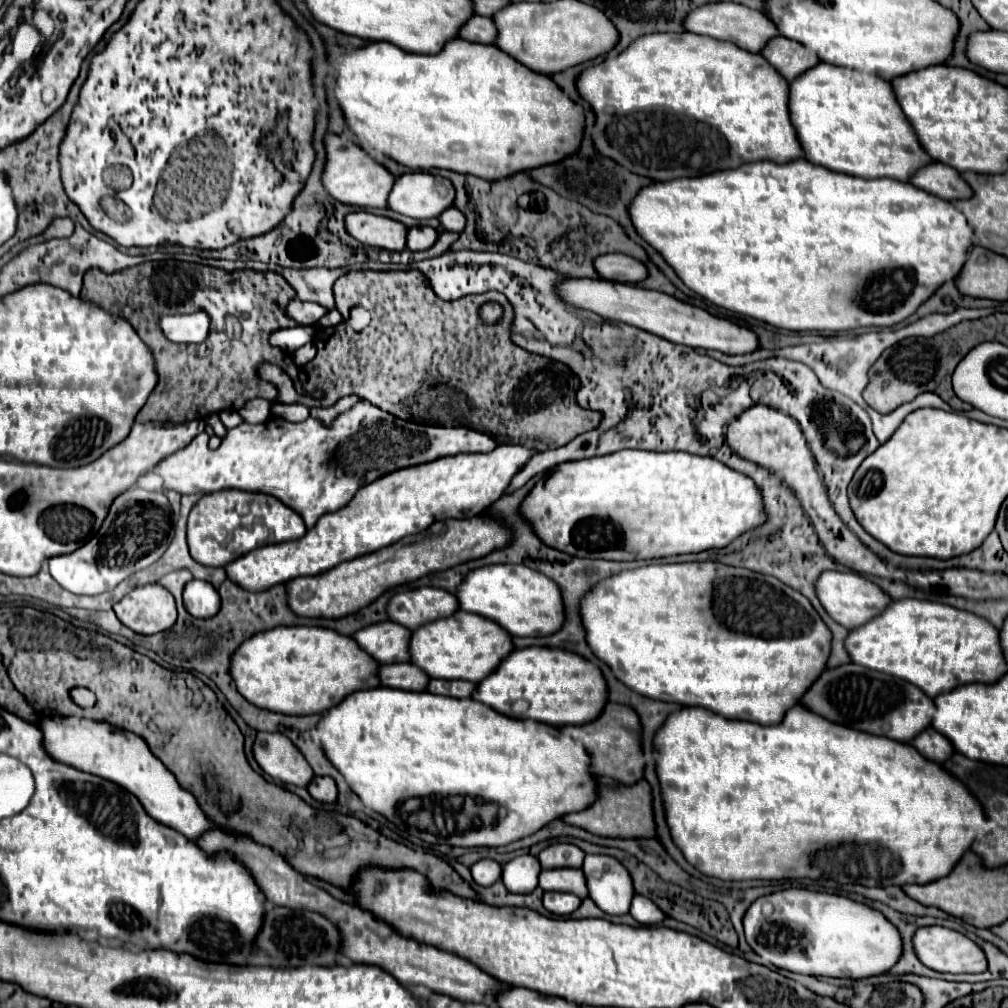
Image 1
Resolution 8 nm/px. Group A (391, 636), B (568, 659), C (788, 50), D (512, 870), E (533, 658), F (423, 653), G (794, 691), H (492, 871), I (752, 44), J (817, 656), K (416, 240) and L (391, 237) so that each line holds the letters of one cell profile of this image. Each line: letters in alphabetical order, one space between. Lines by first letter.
A
B E
C
D
F
G J
H
I
K
L

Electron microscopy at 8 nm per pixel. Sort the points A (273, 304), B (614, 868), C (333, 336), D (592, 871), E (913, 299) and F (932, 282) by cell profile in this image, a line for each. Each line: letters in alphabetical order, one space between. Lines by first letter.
A
B D
C
E F

